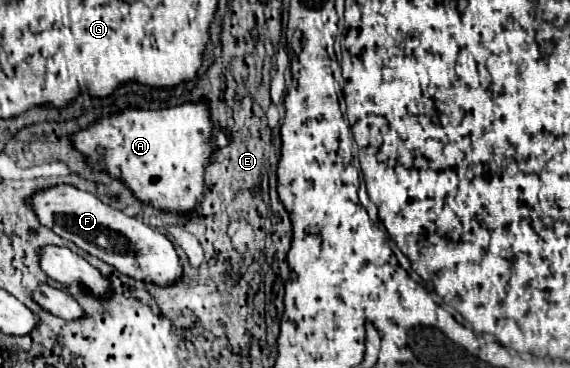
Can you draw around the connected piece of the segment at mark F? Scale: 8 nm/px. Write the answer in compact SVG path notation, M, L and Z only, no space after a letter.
M60 184L34 194L34 210L44 226L54 230L58 236L74 242L84 252L104 260L114 266L118 272L142 280L148 284L174 284L182 278L180 256L170 242L170 238L144 222L126 216L122 210L116 210L104 204L90 192L78 190L68 184Z

